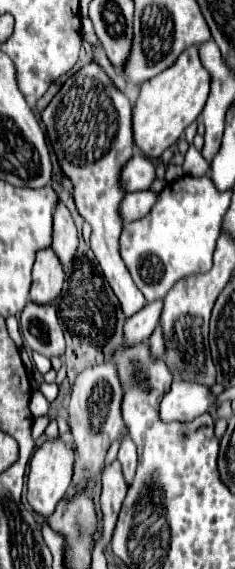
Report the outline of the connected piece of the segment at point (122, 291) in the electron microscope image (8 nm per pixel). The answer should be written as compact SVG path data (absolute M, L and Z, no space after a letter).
M94 62L70 76L42 112L42 122L48 130L48 138L58 156L58 162L74 184L76 208L80 216L92 226L92 250L126 318L134 316L146 306L144 296L140 296L140 290L136 284L132 284L132 278L128 276L128 270L124 268L124 262L118 254L118 238L122 232L118 204L124 198L124 192L120 190L120 168L130 160L134 152L130 116L132 106L128 98Z

